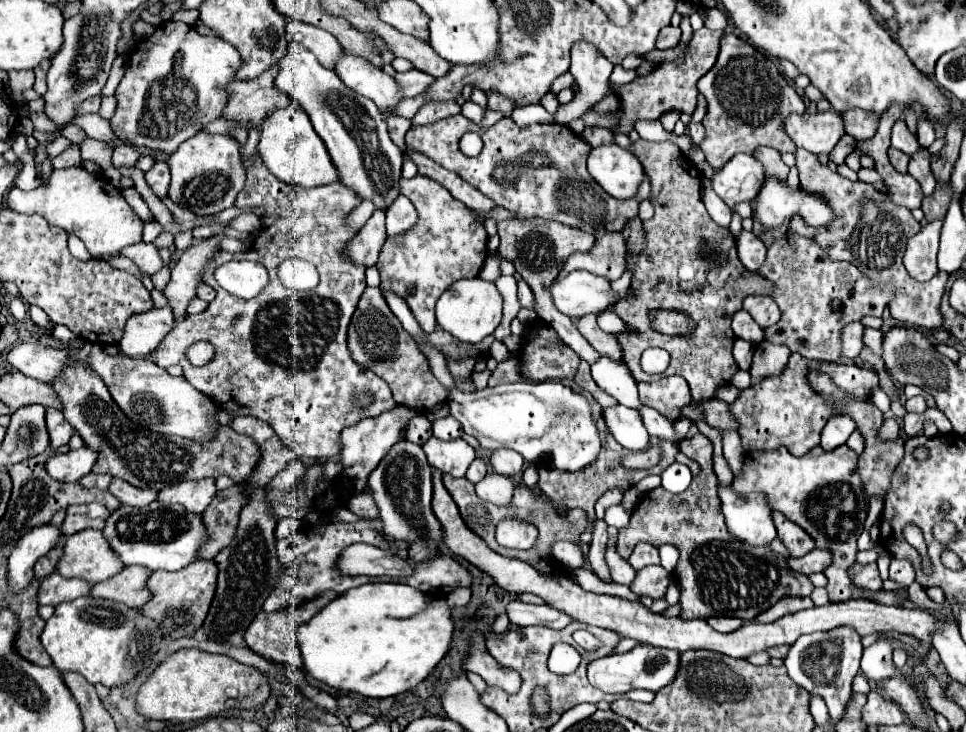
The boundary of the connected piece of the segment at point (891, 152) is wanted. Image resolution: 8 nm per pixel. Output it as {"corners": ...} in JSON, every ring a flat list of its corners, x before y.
{"corners":[[890,147,888,149,888,157,890,157,890,163,894,165,894,169,898,171,898,173,906,173,906,169,908,169,908,161,910,161,910,157,906,157,906,153,902,153,900,149,894,149,894,147]]}

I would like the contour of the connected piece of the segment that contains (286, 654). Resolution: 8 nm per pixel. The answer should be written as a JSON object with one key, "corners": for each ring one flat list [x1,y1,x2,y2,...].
{"corners":[[290,607,276,613,280,613,278,623,274,623,274,619,264,619,266,615,258,613,256,619,250,623,250,627,246,629,244,639,248,647,254,653,262,655,264,659,302,669,302,655,294,639,294,631,302,623,302,617,300,617,302,609,298,613,298,607]]}

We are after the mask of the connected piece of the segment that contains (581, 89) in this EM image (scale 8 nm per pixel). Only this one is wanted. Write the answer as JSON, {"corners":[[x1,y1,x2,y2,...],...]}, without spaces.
{"corners":[[586,43,574,45,570,73,578,83,578,93,574,101,558,109,556,123,568,125,570,121,578,119,586,109,594,107,604,97,608,97,612,93,608,81,612,69,614,65,606,61,606,57,602,57,602,53,598,53,598,49,594,49,592,45]]}

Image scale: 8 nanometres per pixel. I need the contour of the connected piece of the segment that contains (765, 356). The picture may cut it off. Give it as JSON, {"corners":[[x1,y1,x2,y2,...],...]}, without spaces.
{"corners":[[762,341,754,349,754,361,750,367,750,375,760,377,760,379,776,377,786,369,788,357,790,357,790,351,786,347,770,345,770,343]]}

